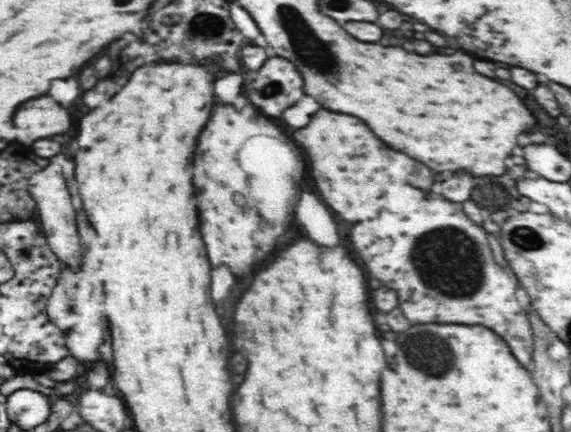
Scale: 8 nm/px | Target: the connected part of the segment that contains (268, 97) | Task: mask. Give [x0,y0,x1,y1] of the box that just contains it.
[246,56,302,116]

